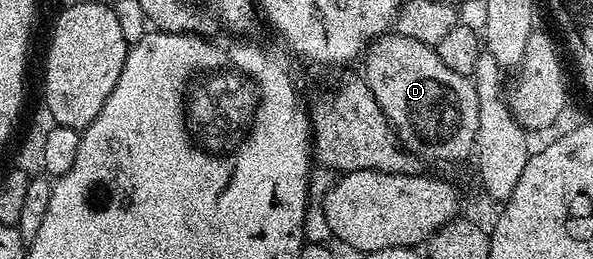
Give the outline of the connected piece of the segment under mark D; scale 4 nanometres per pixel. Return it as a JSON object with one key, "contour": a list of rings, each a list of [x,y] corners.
{"contour":[[[397,33],[378,36],[364,52],[364,78],[372,97],[384,109],[388,121],[406,150],[423,161],[462,159],[474,151],[480,121],[480,105],[473,82],[448,69],[435,48]]]}

